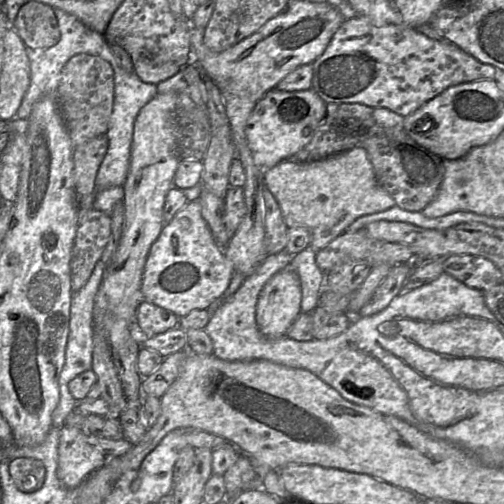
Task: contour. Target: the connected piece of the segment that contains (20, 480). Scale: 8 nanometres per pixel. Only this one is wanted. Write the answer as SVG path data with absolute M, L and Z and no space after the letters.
M31 457L12 459L9 462L9 472L17 488L25 493L40 489L46 475L43 462Z

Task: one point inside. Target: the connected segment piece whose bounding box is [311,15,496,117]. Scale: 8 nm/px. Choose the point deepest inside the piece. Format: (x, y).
(399, 68)

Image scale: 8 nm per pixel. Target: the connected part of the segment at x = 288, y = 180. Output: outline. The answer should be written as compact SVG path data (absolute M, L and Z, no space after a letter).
M362 148L313 162L284 160L265 170L264 185L277 201L287 227L305 227L310 231L309 245L315 251L346 232L357 218L396 205L393 197L376 180L371 162Z

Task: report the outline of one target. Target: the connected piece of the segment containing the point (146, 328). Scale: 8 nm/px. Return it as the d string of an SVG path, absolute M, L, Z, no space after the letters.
M147 301L140 303L136 314L136 321L148 338L177 327L179 319L170 310Z

